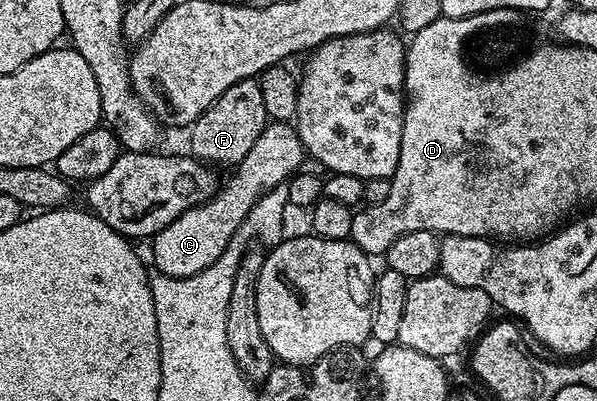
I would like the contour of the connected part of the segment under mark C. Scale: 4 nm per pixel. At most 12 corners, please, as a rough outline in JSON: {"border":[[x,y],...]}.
{"border":[[268,122],[211,200],[151,239],[154,270],[185,278],[223,253],[251,207],[307,154]]}

